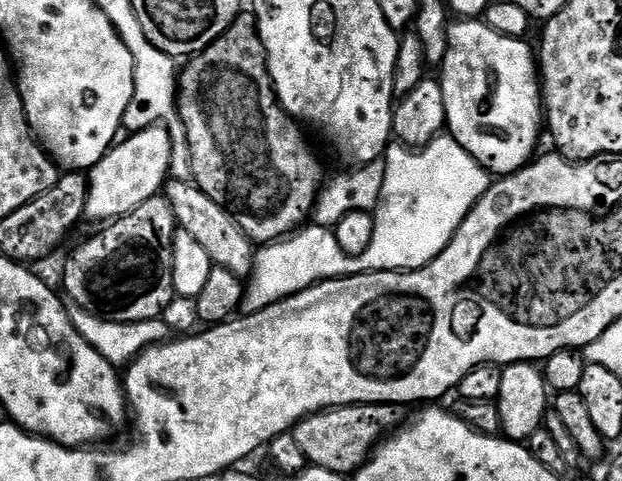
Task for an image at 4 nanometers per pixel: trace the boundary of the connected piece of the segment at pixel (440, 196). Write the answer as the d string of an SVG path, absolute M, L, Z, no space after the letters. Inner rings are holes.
M438 136L422 150L415 151L400 144L393 144L386 149L383 157L386 162L385 180L380 192L380 202L373 214L375 235L372 236L366 252L358 258L353 258L343 252L343 248L339 248L339 240L332 229L316 224L306 225L276 242L262 245L253 255L253 273L249 275L243 290L244 313L254 314L311 288L316 282L326 282L332 278L348 278L351 274L385 270L421 270L448 248L453 233L460 228L471 208L476 206L477 201L488 192L491 185L489 171L481 167L451 136Z

